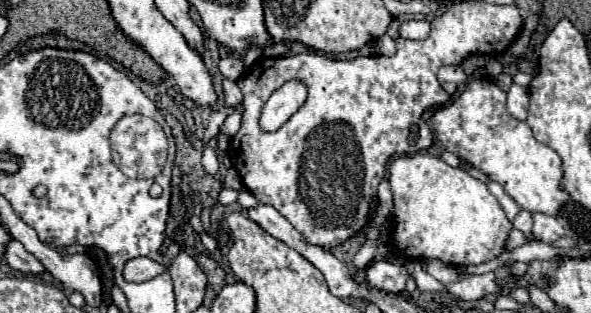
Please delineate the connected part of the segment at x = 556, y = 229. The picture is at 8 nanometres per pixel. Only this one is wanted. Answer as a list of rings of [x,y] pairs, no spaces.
[[[535,213],[533,219],[535,219],[535,223],[533,223],[535,239],[539,239],[543,243],[553,243],[565,235],[563,225],[555,217],[545,215],[545,213]]]

